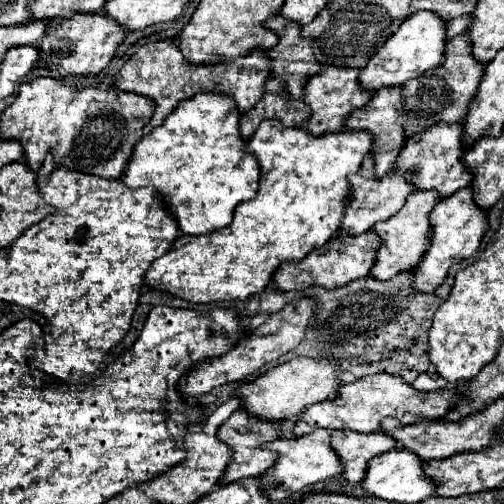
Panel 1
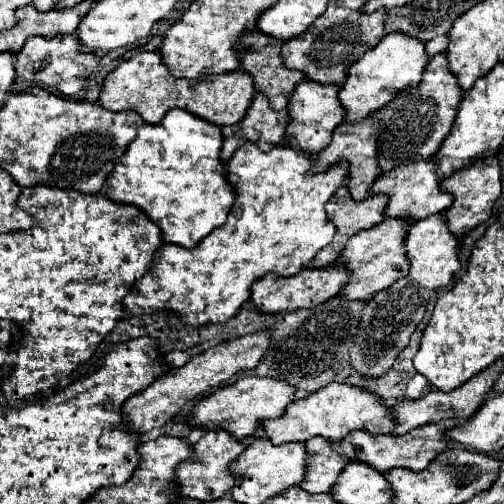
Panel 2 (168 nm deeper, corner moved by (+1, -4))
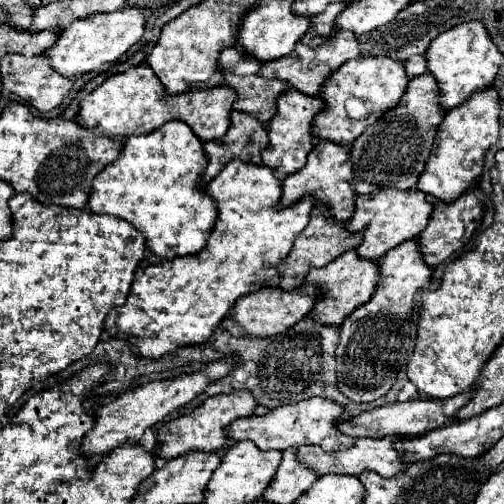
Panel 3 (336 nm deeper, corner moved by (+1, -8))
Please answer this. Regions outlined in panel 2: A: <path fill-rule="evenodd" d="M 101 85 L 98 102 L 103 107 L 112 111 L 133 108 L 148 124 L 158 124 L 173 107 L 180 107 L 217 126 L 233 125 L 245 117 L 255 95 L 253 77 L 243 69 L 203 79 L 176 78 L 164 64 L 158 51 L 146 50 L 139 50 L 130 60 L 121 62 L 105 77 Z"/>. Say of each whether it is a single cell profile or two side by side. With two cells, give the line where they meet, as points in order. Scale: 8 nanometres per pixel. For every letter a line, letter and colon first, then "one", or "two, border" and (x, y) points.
A: one

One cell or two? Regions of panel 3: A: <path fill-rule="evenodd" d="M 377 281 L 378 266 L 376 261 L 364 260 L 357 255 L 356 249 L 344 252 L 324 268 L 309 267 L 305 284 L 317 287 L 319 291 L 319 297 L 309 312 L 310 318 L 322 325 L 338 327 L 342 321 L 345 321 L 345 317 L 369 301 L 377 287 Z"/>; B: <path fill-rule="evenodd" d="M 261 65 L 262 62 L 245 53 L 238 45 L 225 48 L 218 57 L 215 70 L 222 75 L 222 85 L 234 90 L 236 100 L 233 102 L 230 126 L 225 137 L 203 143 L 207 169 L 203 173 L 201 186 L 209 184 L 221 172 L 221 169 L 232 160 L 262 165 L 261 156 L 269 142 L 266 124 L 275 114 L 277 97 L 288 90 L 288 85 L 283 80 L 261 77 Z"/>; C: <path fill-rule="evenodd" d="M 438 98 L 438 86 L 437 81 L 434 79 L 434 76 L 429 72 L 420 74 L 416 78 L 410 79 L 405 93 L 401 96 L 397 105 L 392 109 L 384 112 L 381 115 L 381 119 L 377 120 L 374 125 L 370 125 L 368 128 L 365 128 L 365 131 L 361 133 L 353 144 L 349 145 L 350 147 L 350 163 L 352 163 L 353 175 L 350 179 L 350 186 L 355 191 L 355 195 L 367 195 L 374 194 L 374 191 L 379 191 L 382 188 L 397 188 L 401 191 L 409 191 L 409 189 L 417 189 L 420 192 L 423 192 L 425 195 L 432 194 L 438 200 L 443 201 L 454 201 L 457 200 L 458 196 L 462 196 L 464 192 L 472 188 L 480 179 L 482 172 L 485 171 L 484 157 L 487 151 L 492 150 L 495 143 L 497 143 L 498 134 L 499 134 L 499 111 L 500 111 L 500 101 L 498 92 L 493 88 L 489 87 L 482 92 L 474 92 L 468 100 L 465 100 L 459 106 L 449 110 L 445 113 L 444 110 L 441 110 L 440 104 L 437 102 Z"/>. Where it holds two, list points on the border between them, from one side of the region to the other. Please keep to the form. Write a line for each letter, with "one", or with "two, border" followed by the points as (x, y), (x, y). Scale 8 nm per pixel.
A: one
B: two, border (232, 111), (249, 112), (265, 125)
C: two, border (445, 113), (436, 127), (434, 141), (424, 167), (417, 176), (416, 188)

